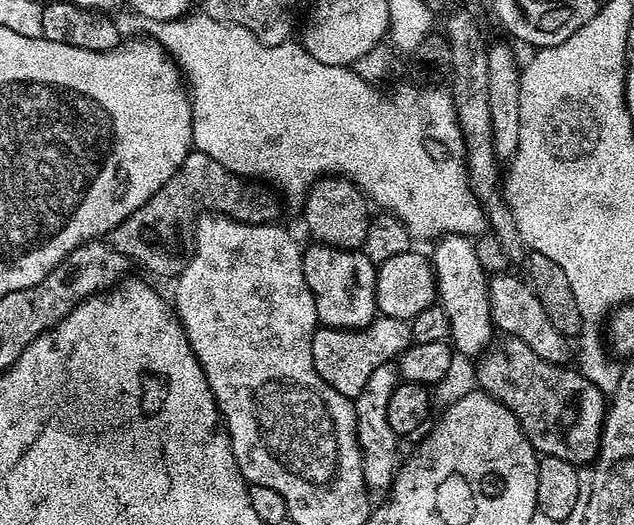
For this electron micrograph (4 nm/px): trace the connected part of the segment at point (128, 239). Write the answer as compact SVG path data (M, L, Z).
M193 150L185 162L177 166L173 178L169 178L169 182L165 182L165 186L161 186L153 198L133 210L129 218L108 232L105 240L128 261L135 263L136 260L143 264L145 271L155 276L174 277L189 262L193 251L193 229L198 217L214 214L229 216L243 224L273 224L280 219L282 202L270 187L244 182L221 162L217 162L217 158L209 158L209 154Z

